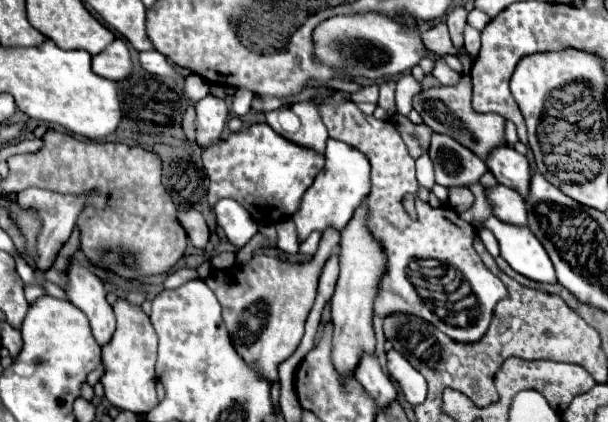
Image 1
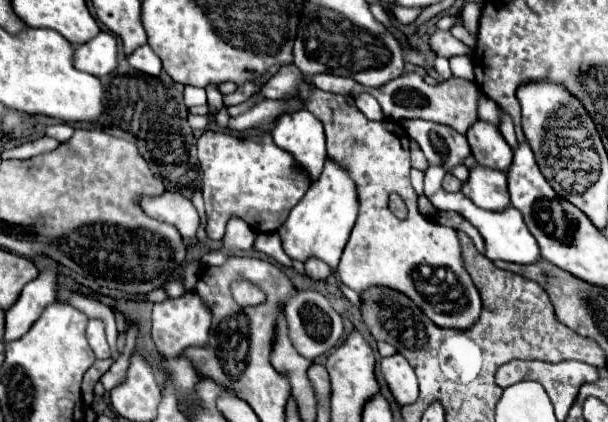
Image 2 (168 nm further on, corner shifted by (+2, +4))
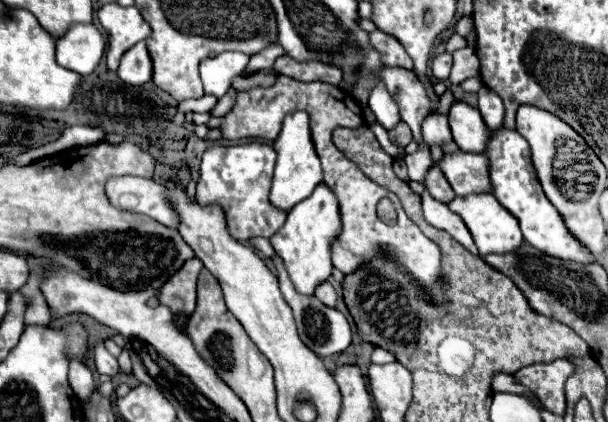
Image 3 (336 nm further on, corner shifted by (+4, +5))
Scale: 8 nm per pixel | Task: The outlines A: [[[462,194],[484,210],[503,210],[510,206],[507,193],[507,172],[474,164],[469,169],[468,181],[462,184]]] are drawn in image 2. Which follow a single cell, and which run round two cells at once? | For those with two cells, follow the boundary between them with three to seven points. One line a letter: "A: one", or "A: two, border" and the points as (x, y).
A: one

